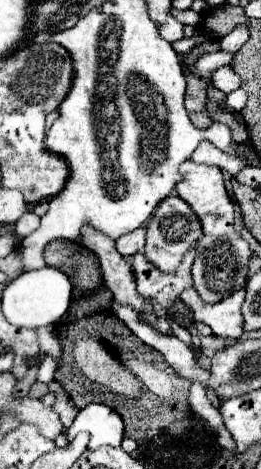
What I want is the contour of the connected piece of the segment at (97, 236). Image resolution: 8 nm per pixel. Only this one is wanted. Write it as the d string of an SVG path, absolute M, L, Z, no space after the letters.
M84 226L84 228L82 228L80 244L86 246L88 250L92 250L92 252L98 256L98 260L100 260L100 268L102 268L102 276L104 276L104 282L106 282L106 286L112 290L114 300L120 302L120 304L128 304L128 306L132 306L132 308L138 312L138 316L140 316L142 322L150 324L150 326L152 326L154 330L158 330L160 334L166 334L166 332L170 330L170 324L168 324L166 320L162 320L162 318L156 318L156 316L152 314L152 304L146 302L146 300L136 292L136 280L134 280L132 268L130 268L130 264L126 262L126 258L118 254L118 250L116 250L116 246L114 246L114 240L108 238L106 234L94 230L92 226Z

